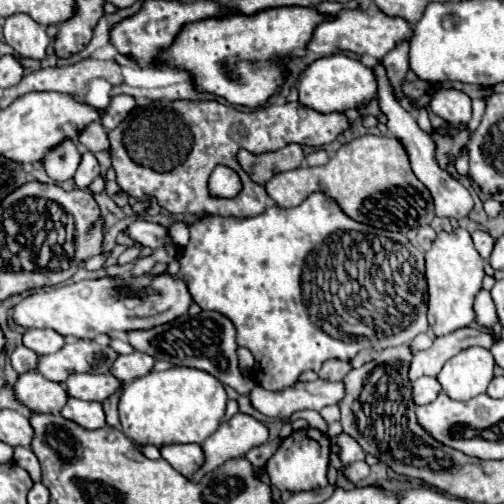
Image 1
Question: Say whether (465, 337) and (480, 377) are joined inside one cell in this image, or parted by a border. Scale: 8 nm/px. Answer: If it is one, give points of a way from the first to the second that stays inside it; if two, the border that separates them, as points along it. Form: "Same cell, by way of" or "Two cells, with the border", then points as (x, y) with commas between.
Two cells, with the border (437, 377), (442, 366), (452, 356), (459, 354), (462, 350), (472, 346), (490, 349)

